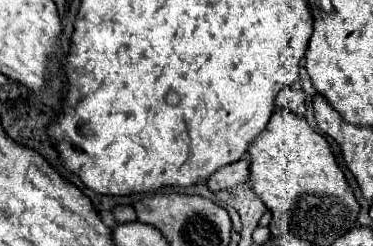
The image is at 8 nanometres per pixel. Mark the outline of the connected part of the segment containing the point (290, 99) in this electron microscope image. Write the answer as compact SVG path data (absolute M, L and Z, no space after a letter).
M295 87L281 89L279 97L277 97L277 107L287 107L287 111L291 111L291 113L303 115L305 113L305 93L303 93L303 89L295 89Z

